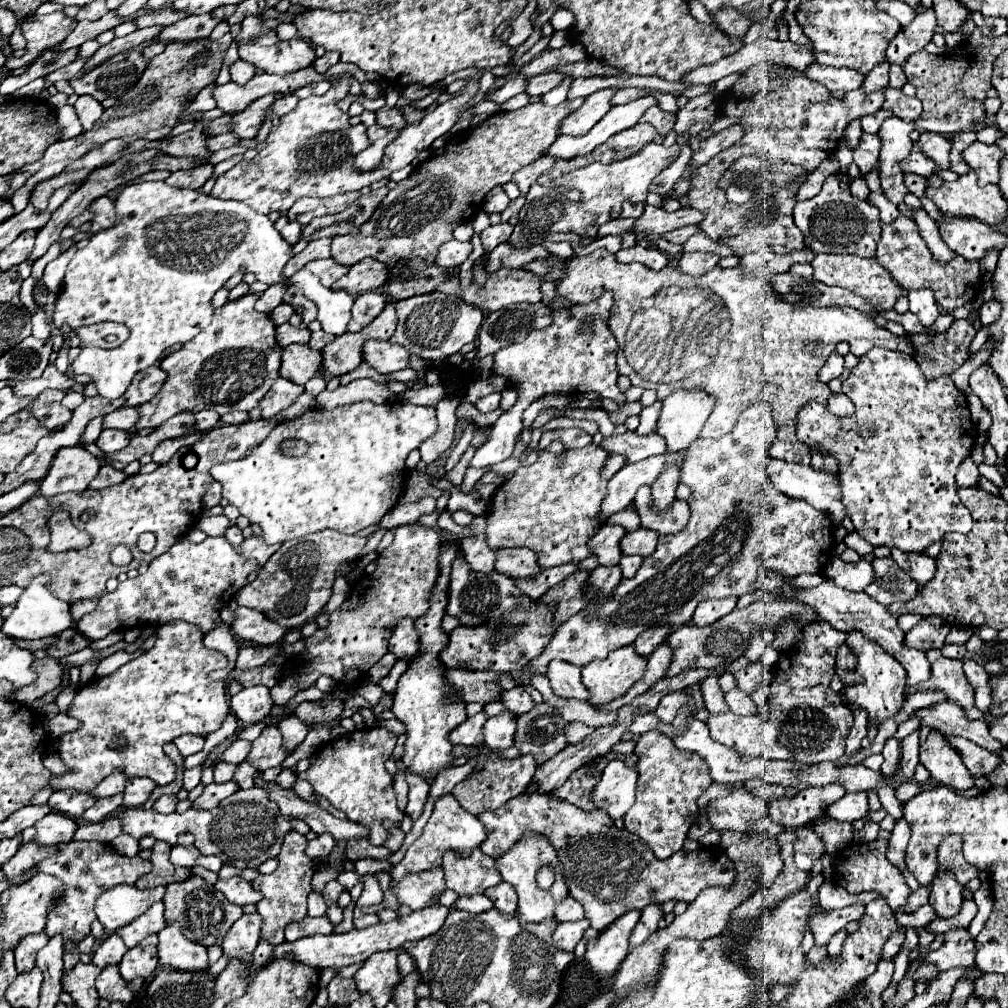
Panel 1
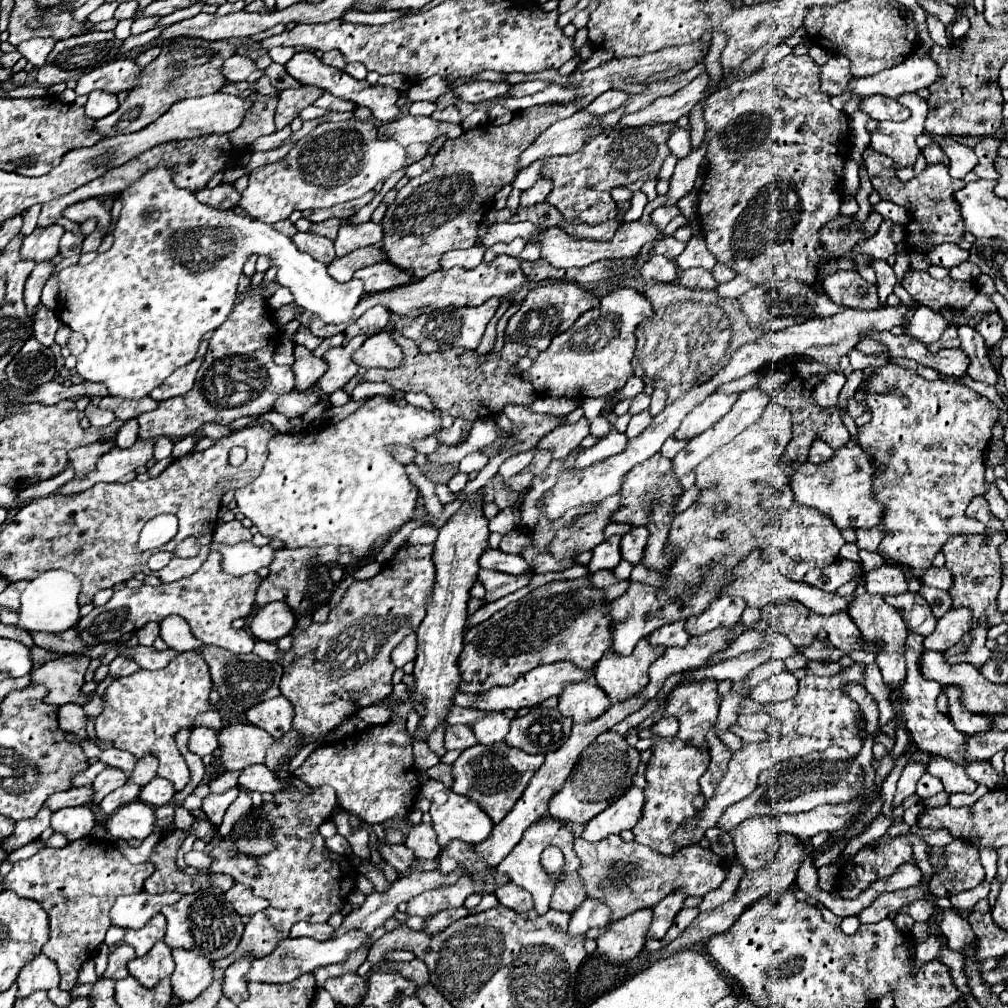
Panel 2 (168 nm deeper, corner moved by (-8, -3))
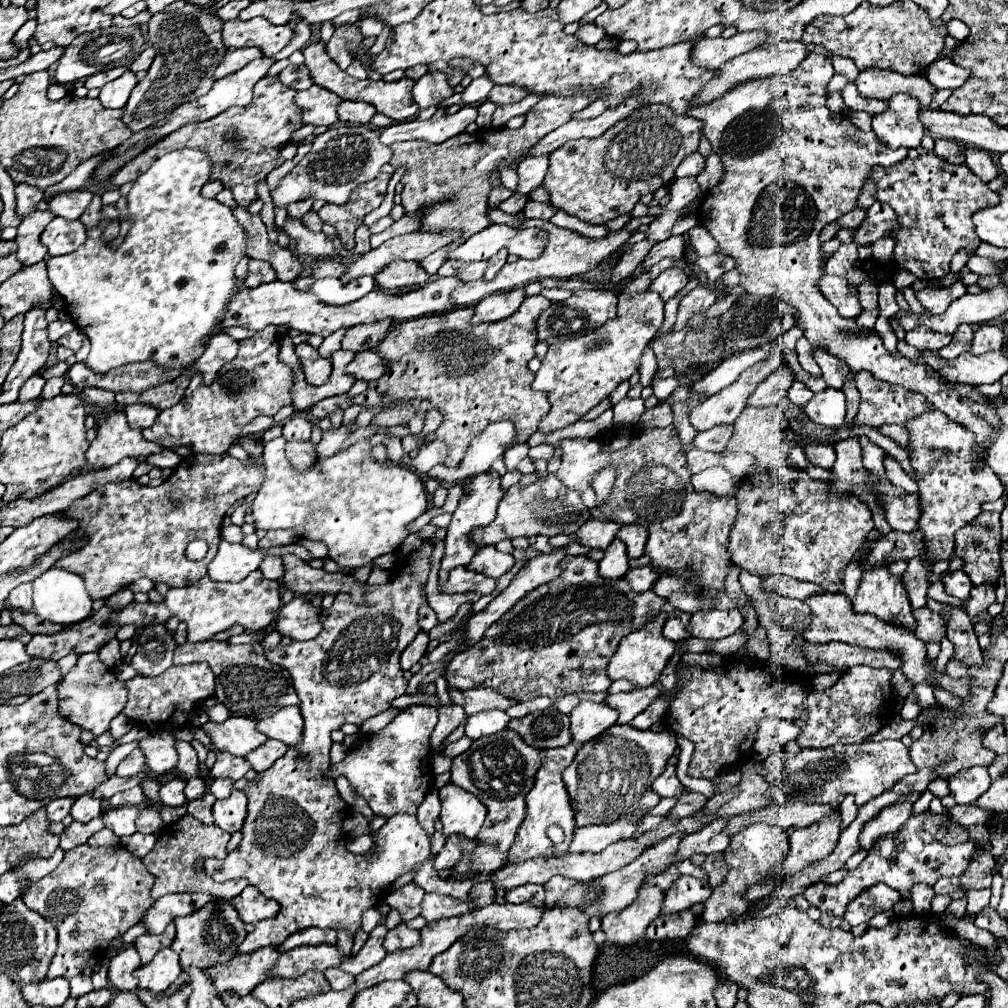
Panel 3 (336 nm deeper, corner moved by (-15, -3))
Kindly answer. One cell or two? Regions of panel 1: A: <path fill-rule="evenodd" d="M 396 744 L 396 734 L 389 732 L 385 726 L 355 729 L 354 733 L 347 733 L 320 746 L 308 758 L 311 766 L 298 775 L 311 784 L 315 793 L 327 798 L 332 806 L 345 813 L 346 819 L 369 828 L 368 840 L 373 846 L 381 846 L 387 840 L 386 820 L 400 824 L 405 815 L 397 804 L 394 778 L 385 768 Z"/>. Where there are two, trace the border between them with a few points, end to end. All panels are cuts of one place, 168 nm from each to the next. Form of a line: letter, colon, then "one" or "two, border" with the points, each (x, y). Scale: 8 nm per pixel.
A: one

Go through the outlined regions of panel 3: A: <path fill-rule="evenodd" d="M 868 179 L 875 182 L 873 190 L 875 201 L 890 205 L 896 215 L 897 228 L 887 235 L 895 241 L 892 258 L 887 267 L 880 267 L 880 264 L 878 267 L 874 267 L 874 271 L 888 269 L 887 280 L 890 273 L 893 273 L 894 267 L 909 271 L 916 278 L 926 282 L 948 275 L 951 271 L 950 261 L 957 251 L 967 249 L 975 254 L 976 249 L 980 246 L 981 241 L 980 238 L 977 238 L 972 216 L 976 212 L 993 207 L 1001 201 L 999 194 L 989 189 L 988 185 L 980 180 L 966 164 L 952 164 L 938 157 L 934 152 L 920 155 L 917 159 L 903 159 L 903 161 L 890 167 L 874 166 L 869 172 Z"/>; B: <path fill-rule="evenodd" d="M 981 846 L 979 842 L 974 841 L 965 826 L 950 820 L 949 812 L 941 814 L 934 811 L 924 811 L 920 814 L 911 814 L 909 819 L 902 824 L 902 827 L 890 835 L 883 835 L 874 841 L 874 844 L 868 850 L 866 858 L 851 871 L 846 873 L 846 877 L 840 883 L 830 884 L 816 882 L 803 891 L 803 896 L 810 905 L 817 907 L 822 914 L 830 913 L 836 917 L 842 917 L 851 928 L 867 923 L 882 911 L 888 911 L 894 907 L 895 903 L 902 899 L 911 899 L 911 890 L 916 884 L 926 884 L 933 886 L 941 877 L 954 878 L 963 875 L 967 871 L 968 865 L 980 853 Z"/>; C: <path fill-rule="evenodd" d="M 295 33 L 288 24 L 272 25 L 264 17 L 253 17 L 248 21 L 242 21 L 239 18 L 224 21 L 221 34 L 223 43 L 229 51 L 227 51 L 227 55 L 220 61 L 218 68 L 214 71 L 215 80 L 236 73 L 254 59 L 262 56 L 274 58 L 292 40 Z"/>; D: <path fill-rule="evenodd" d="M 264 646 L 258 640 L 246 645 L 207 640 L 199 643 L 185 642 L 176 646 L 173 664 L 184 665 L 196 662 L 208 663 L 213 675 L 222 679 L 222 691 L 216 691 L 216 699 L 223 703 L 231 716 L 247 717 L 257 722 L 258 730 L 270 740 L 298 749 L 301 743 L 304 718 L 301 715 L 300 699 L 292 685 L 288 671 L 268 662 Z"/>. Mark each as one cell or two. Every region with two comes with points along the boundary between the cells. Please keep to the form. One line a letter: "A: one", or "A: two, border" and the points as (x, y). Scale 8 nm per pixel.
A: one
B: two, border (901, 897), (890, 886), (882, 883), (875, 884), (856, 896), (846, 906), (843, 917)
C: two, border (229, 50), (231, 48), (255, 46), (263, 55)
D: two, border (298, 706), (282, 706), (268, 716), (256, 721)

